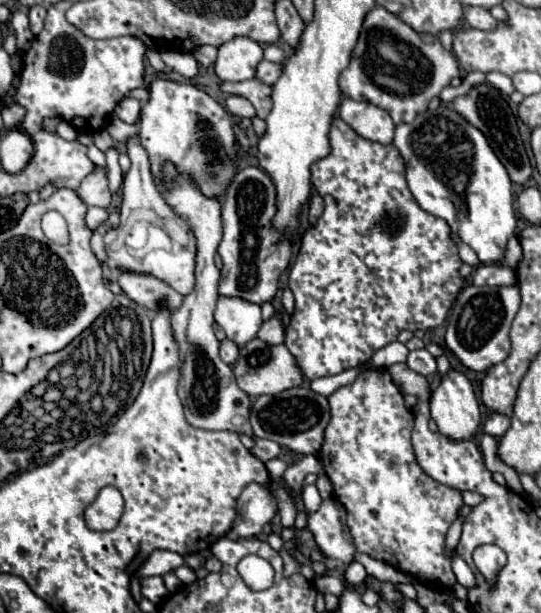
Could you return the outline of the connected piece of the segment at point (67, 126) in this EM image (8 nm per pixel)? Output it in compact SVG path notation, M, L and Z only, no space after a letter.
M62 120L57 126L56 133L63 139L71 141L76 139L78 131L71 123Z

